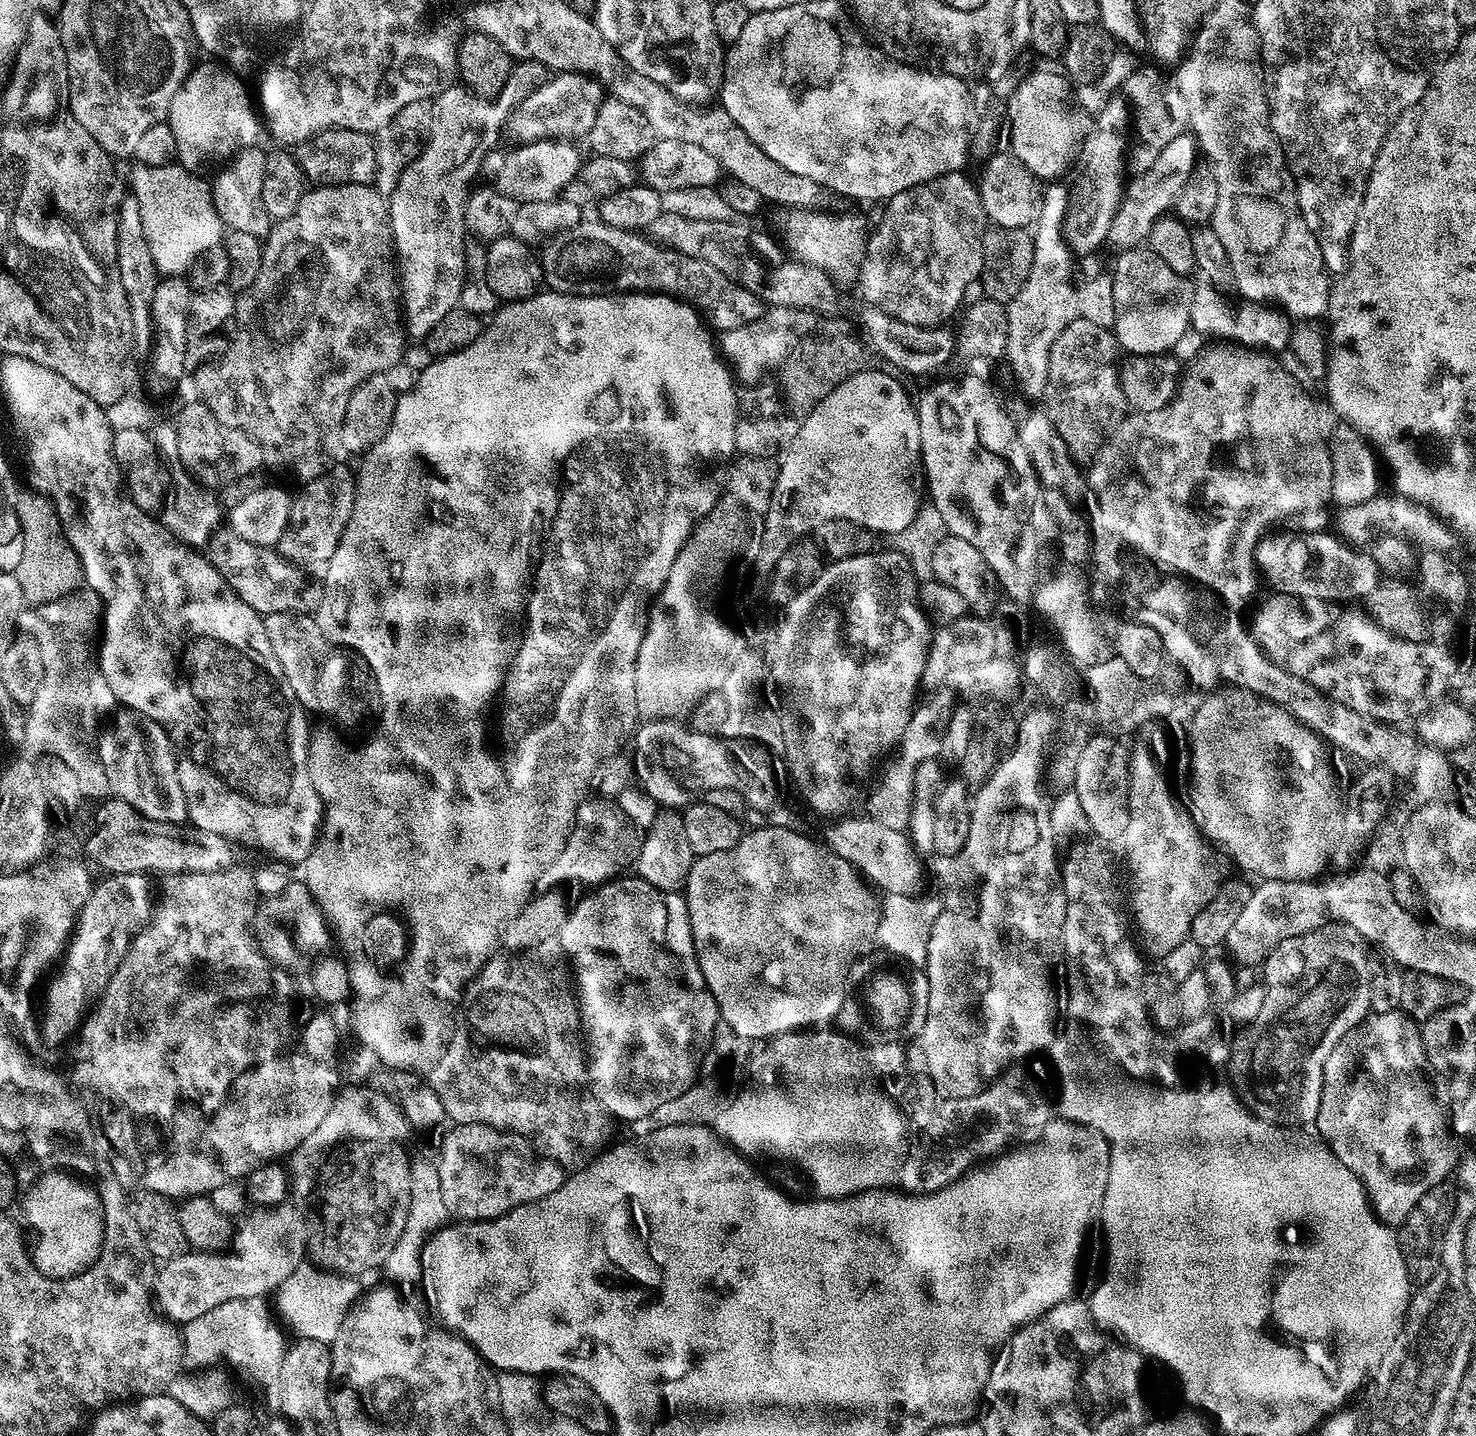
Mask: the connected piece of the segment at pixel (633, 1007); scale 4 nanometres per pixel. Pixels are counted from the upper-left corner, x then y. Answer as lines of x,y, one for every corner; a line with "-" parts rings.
624,874
619,878
606,880
603,884
595,885
591,890
585,891
588,893
573,908
571,905
567,909
564,925
560,927
558,937
558,947
564,951
565,956
570,958
571,967
574,969
574,988
578,993
582,1040
586,1045
587,1087
609,1117
617,1116
618,1119
625,1120
625,1122
646,1118
646,1114
650,1114
663,1103
670,1102
670,1098
678,1098
678,1094
682,1094
686,1089
692,1087
693,1077
688,1077
692,1072
692,1043
699,1036
711,1037
714,1026
721,1020
714,994
710,994
710,990
706,986
706,978
696,961
688,907
684,902
683,895
679,891
662,892
650,882
640,879
639,875
628,875

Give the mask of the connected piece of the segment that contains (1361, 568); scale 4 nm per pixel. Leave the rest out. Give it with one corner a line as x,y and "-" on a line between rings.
1304,532
1301,536
1292,536
1289,539
1275,536
1258,552
1259,571
1263,579
1264,576
1268,579
1273,593
1299,596
1301,600
1318,598
1333,602
1356,602
1352,600
1367,601
1374,597
1381,587
1382,573
1367,551
1360,549
1359,552
1358,549
1343,544
1339,535
1336,537
1328,532

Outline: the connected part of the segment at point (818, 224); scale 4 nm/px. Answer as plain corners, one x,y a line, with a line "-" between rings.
800,210
795,213
796,221
794,221
792,224
793,240
792,240
792,248
790,247
790,252
791,255
795,257
795,259
801,260
801,262
803,262
804,264
813,264
815,268
824,269
824,273
832,277
832,279
836,281
837,285
845,286
844,284
850,283
851,280
853,283
853,281
855,281
860,274
860,264
864,260
864,246
866,243
866,228
864,232
864,220
860,216
842,216
838,218
836,216
824,216
824,215
828,215
828,214
823,214
820,212
809,212
806,210

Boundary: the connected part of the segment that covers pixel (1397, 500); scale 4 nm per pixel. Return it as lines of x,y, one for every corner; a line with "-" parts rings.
1377,494
1372,500
1362,502
1360,505
1341,507
1338,513
1340,513
1341,533
1353,532
1354,535
1360,536
1363,532
1376,528
1374,530
1379,530
1381,533
1403,537
1413,545
1420,544
1421,549
1429,548
1445,554
1452,552
1452,536
1454,536
1452,525
1437,516
1427,504
1420,504
1417,500
1409,500
1399,494
1392,494
1392,497

